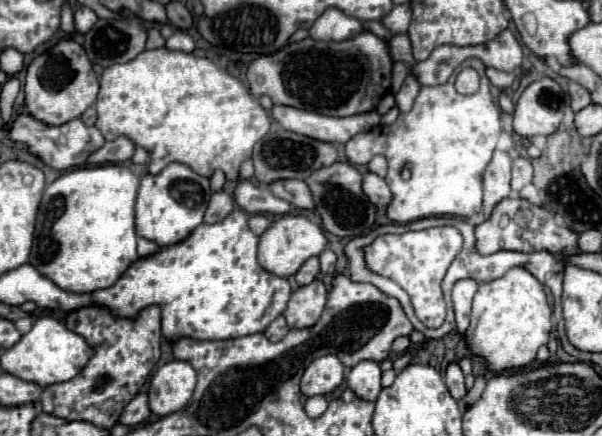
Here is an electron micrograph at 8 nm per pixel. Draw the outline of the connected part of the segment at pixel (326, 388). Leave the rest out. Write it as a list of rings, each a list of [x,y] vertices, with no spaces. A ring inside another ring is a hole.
[[[335,355],[317,357],[311,361],[311,365],[303,373],[301,393],[305,397],[331,393],[341,385],[343,373],[345,373],[345,367]]]

